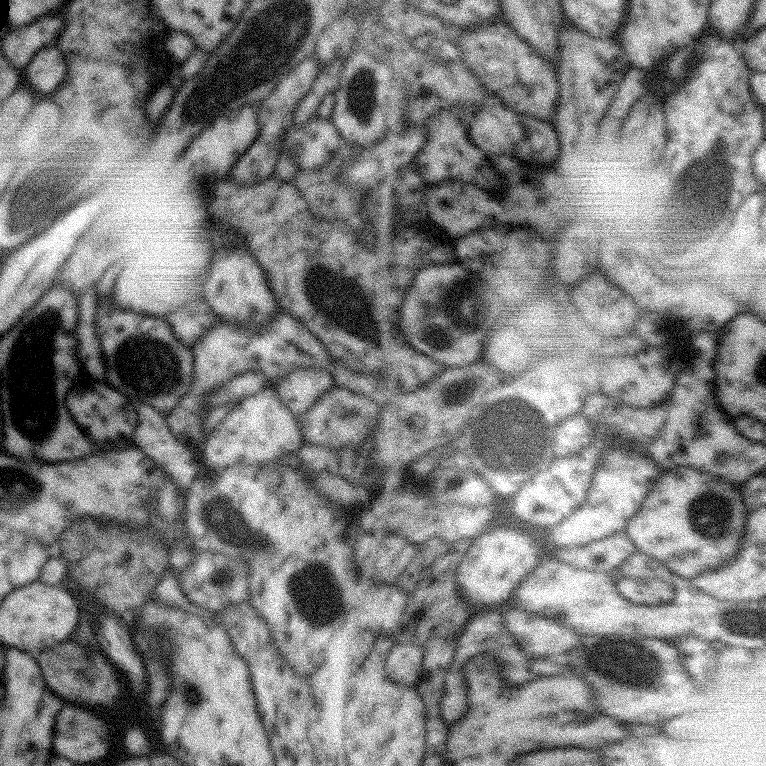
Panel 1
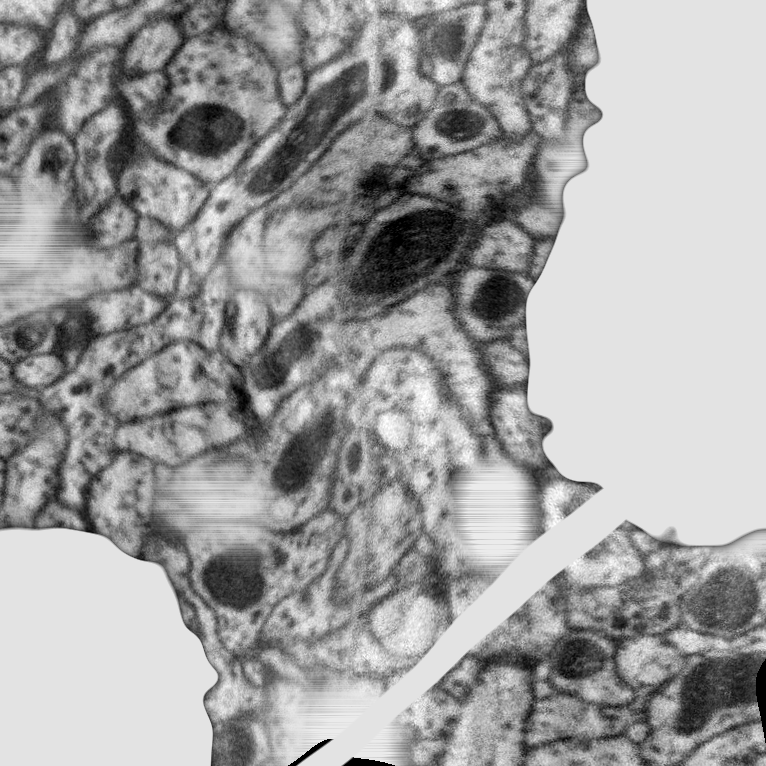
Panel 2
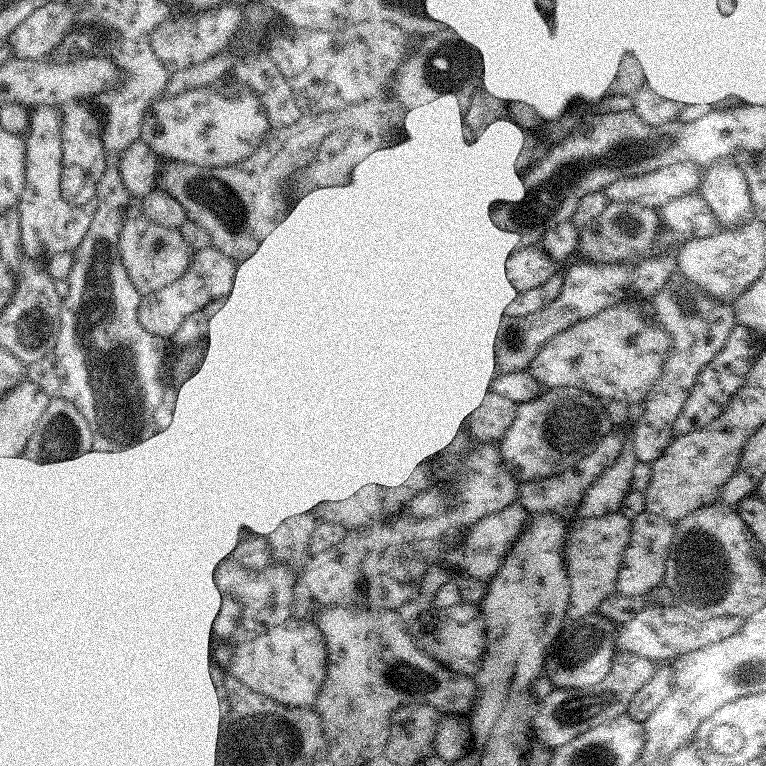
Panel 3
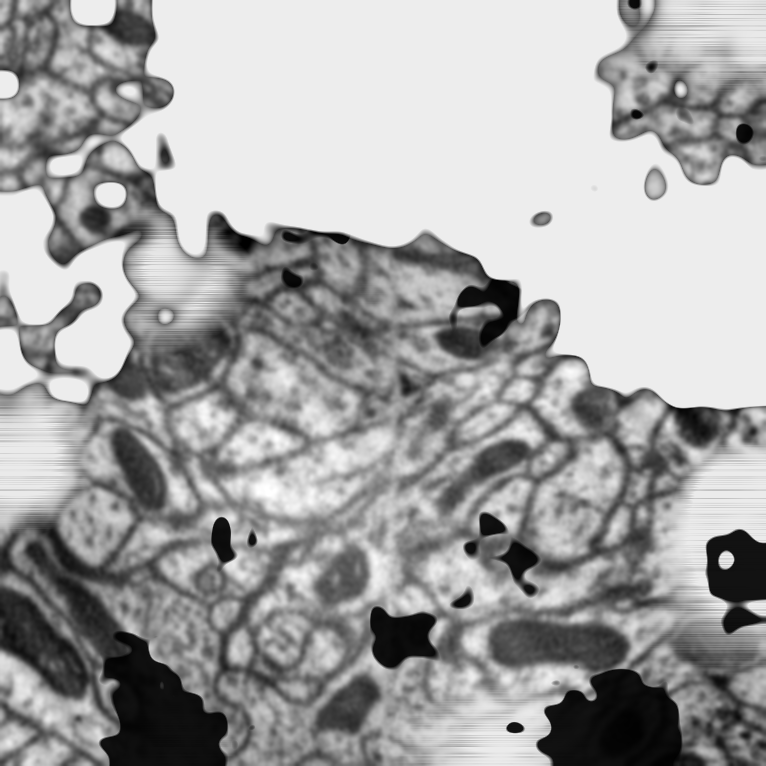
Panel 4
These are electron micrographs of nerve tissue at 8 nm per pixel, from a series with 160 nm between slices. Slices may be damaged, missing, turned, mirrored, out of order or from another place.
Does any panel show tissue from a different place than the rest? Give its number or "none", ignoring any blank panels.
none

